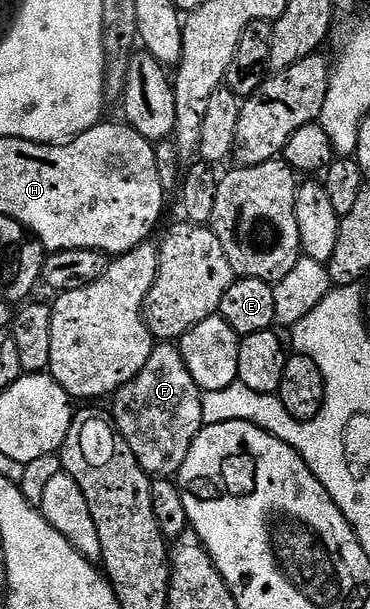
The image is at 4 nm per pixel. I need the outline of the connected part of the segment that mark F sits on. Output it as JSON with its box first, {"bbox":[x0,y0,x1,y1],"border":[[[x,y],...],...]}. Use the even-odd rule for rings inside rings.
{"bbox":[110,343,205,479],"border":[[[172,343],[157,344],[150,359],[146,359],[146,367],[130,383],[116,390],[114,400],[110,413],[116,432],[124,436],[140,466],[160,479],[179,474],[194,439],[205,426],[202,391],[194,383],[179,348]]]}

